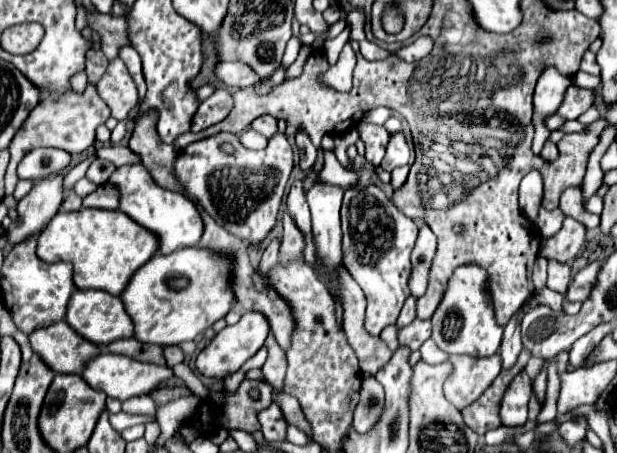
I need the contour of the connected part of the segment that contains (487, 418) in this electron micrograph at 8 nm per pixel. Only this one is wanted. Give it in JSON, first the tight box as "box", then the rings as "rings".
{"box":[461,349,531,435],"rings":[[[523,349],[523,353],[519,355],[517,365],[511,371],[501,371],[499,377],[493,381],[493,385],[473,405],[469,405],[461,411],[467,427],[471,427],[479,435],[485,435],[489,429],[497,429],[501,425],[501,421],[499,421],[499,403],[501,403],[503,391],[509,385],[509,381],[527,365],[529,359],[531,359],[529,351]]]}

